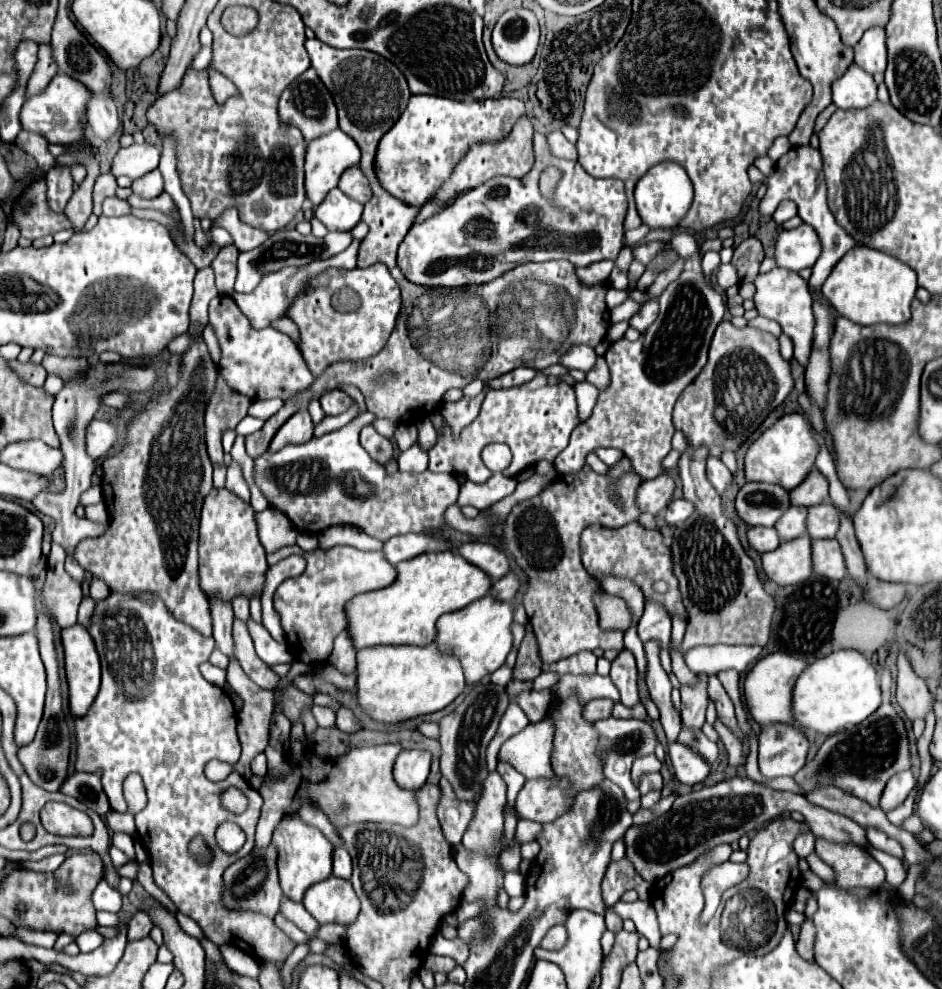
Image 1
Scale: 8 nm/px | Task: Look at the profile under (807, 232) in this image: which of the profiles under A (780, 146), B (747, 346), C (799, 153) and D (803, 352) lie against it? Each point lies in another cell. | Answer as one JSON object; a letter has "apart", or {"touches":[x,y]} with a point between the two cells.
{"A":"apart","B":"apart","C":{"touches":[819,240]},"D":{"touches":[787,269]}}

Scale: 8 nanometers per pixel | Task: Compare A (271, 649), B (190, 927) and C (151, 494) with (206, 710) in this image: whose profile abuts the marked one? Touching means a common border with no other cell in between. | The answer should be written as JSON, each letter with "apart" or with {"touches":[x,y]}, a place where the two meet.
{"A":"apart","B":{"touches":[193,920]},"C":{"touches":[179,618]}}

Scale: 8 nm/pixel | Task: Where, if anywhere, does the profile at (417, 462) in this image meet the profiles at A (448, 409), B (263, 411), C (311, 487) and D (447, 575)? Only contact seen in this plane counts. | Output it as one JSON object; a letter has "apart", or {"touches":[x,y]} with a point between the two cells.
{"A":"apart","B":"apart","C":{"touches":[411,471]},"D":"apart"}

